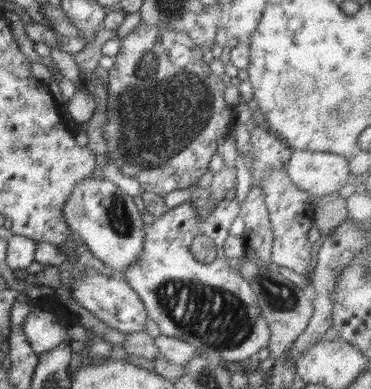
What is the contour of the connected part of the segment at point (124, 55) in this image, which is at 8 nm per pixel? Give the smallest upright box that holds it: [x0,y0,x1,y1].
[103,21,235,197]

